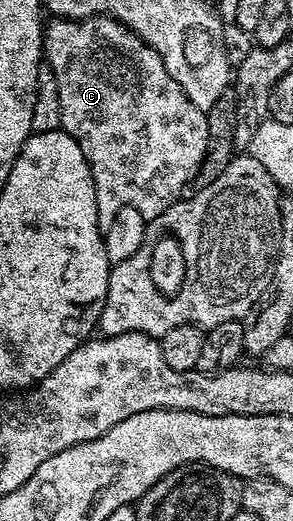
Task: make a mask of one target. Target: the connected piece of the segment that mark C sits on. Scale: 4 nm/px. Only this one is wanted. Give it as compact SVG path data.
M112 17L82 19L51 19L43 30L43 55L59 86L59 123L81 147L91 168L99 227L109 228L121 207L135 207L146 219L160 217L181 195L181 187L198 173L207 154L207 115L193 107L186 95L179 95L177 86L167 79L161 63L151 63L151 55L127 55L135 51L123 49L119 43L101 43L101 25L111 25Z

